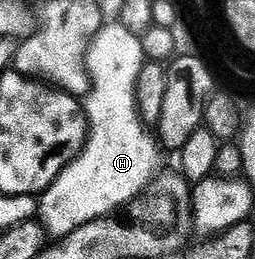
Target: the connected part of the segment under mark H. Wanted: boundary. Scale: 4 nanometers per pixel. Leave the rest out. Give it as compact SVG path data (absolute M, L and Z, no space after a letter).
M120 21L104 24L89 46L87 69L91 86L89 94L83 99L85 117L89 121L89 137L81 152L66 165L63 173L59 173L59 177L40 196L39 219L50 236L64 237L89 222L112 216L116 207L124 208L132 203L154 178L158 170L156 167L159 147L154 136L145 132L148 130L146 124L141 121L135 101L135 81L139 81L139 69L143 69L146 61L142 38L125 29Z

